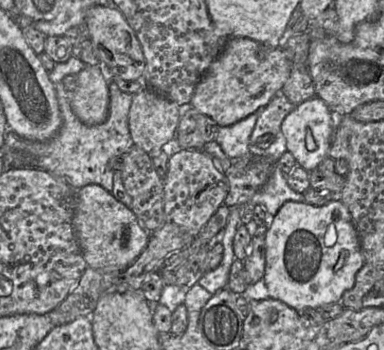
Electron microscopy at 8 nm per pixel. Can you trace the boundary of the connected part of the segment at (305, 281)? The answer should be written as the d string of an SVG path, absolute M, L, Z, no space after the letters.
M332 200L323 206L287 201L275 216L269 218L267 227L266 266L263 280L269 298L280 300L301 312L308 308L318 309L324 305L339 303L343 294L353 288L356 274L366 261L352 217L341 200Z

